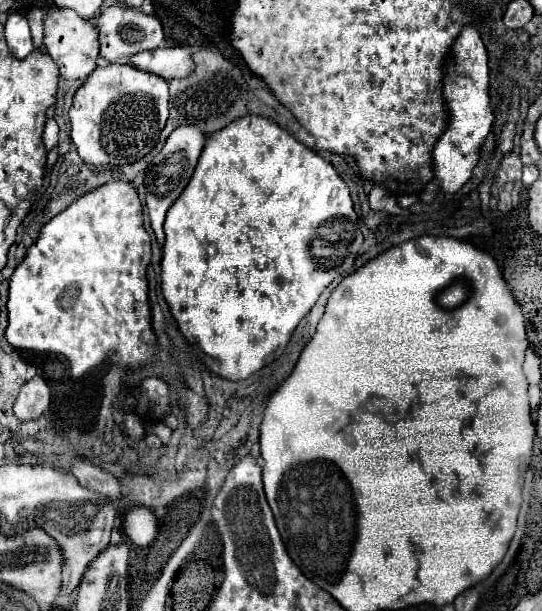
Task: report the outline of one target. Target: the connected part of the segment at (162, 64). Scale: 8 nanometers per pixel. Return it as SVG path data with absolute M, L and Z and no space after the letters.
M175 46L175 48L157 48L149 52L141 52L129 58L129 64L143 70L157 74L165 80L173 78L185 78L193 70L191 62L191 50L187 46Z

